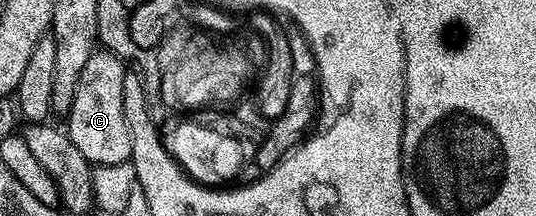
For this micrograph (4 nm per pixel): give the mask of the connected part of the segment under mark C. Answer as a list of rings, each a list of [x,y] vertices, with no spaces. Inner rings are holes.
[[[95,51],[79,75],[79,87],[75,87],[75,99],[67,114],[67,132],[71,143],[83,151],[89,164],[123,164],[131,158],[131,131],[123,115],[123,79],[127,72],[126,62],[114,53]]]

